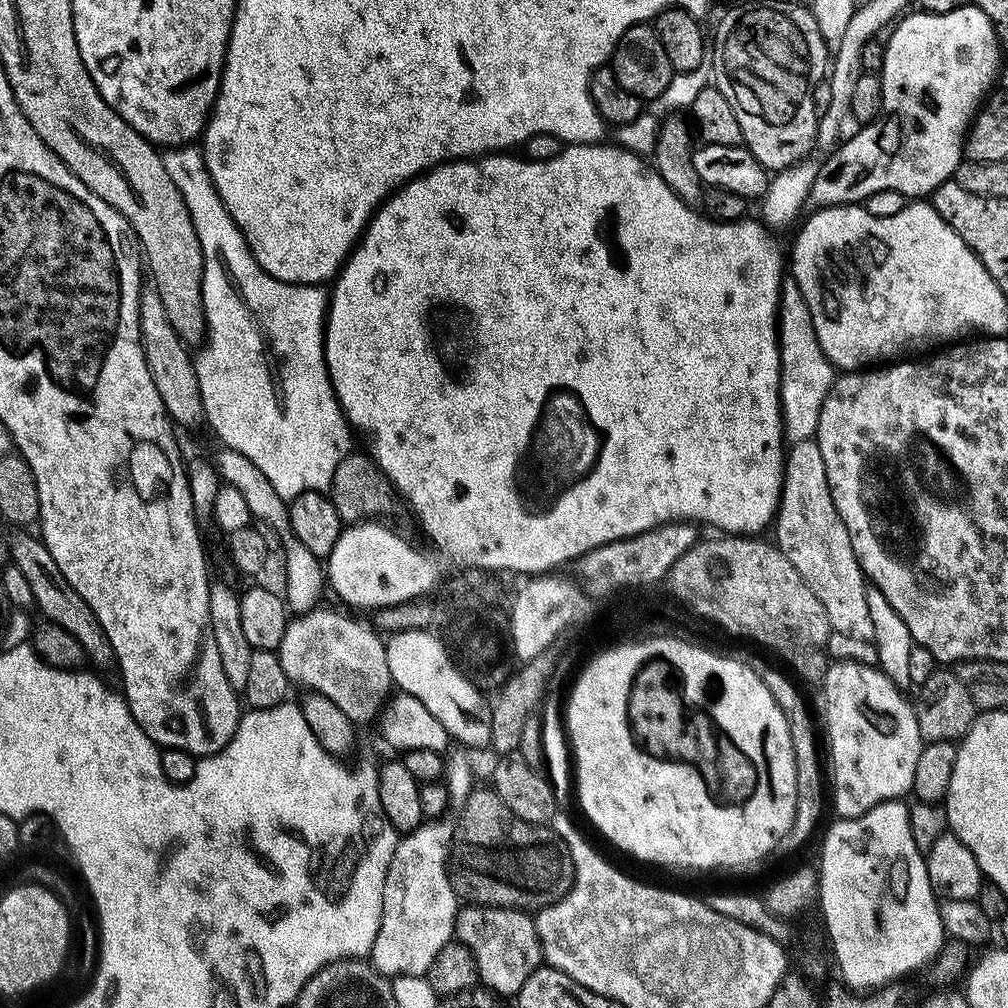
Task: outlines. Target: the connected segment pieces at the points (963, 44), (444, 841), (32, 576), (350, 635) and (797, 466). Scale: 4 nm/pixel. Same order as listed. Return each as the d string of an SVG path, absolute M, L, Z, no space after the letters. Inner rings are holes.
M972 2L958 10L950 10L946 14L934 14L933 12L916 10L913 16L910 15L905 15L887 33L887 35L889 34L888 40L886 39L884 44L884 65L878 73L882 82L882 106L880 110L883 116L873 120L870 124L863 125L854 138L843 141L843 143L827 153L820 165L818 178L814 180L814 186L808 195L808 204L813 209L833 208L839 204L860 204L867 201L870 194L878 194L878 190L898 190L906 198L924 198L932 193L942 182L953 179L956 174L956 167L965 159L964 142L968 135L968 129L976 113L980 111L982 101L993 91L998 80L998 73L1002 68L1002 65L1000 65L1002 53L1000 51L1000 42L996 38L996 31L990 22L990 18L986 18L986 14L982 14L982 10Z
M443 819L421 824L418 830L407 833L404 840L395 845L394 858L390 858L390 866L386 874L386 886L382 890L382 918L378 926L378 934L374 938L374 946L370 953L372 967L384 976L424 976L430 962L438 958L438 950L453 939L456 931L456 915L458 897L448 877L448 857L452 842L451 823L444 824Z
M28 530L13 532L16 533L8 536L10 560L26 577L30 590L34 593L36 608L44 615L41 617L47 623L62 626L62 630L74 634L74 638L78 638L78 642L82 645L87 663L93 664L91 665L93 669L113 667L116 664L114 646L110 646L110 638L106 638L106 629L102 626L102 622L98 622L98 614L94 614L94 610L90 610L82 594L78 594L78 590L74 590L74 586L66 582L66 574L62 574L58 562L54 562L50 550L46 550L43 539L36 534L31 536L28 533L31 531Z
M317 606L311 612L289 619L286 634L278 649L282 670L286 670L286 678L293 685L301 684L308 692L317 692L330 698L330 702L334 702L334 706L338 706L338 710L342 710L346 718L363 726L367 720L375 721L381 715L394 692L390 662L386 662L386 643L371 623L364 621L363 624L352 616L343 616L340 612L331 612L324 607Z
M815 439L800 440L787 449L784 458L784 488L780 491L780 506L776 510L774 529L776 547L790 558L790 566L802 574L802 582L818 594L818 602L826 606L826 618L830 618L830 626L834 632L850 634L854 638L872 639L874 625L870 623L870 613L866 606L866 583L864 572L860 569L858 558L850 546L850 534L846 534L846 526L842 518L838 518L838 510L834 510L834 498L830 496L830 486L826 480L826 462L822 459L822 450L818 450Z

